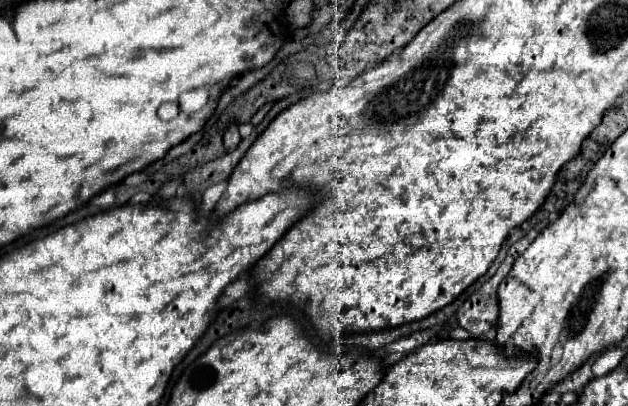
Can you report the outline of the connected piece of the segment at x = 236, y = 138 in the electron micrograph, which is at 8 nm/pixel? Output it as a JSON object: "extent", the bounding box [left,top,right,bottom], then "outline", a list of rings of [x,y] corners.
{"extent":[224,125,240,151],"outline":[[[230,125],[224,133],[224,147],[226,151],[234,151],[236,149],[236,143],[240,143],[240,133],[238,133],[238,127],[236,125]]]}

